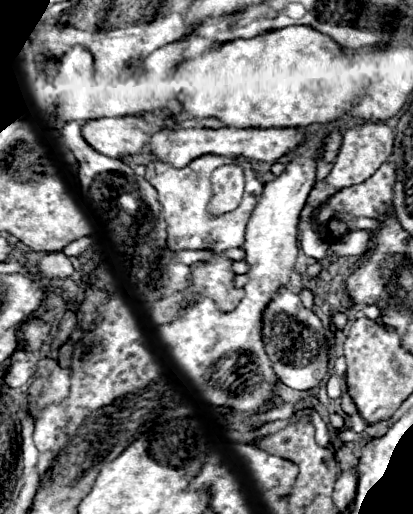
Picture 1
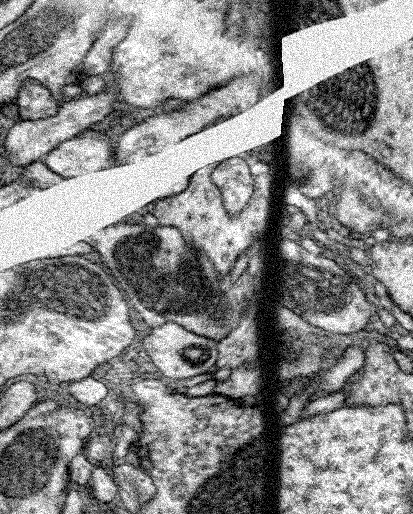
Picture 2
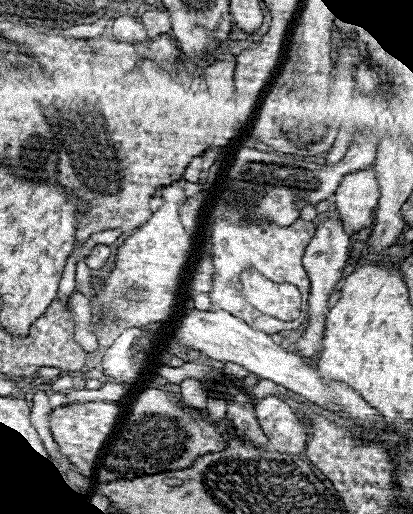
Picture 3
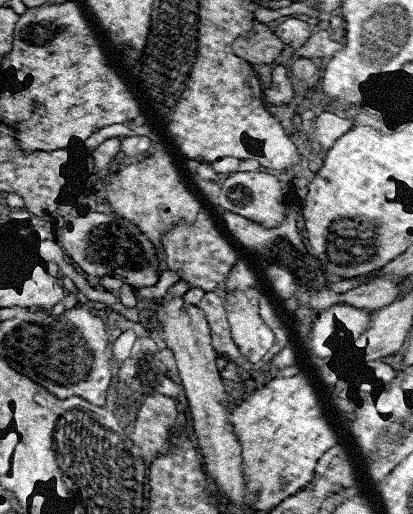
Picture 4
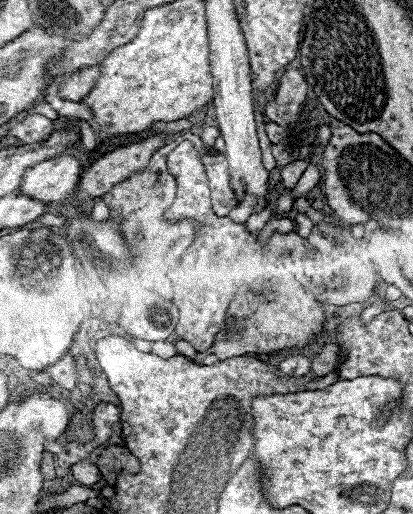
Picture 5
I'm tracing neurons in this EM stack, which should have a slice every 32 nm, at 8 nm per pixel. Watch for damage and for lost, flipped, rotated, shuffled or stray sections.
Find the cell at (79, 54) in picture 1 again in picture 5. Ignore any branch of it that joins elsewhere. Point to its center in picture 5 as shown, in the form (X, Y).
(35, 129)

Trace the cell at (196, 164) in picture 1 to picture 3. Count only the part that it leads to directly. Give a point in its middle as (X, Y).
(273, 251)

